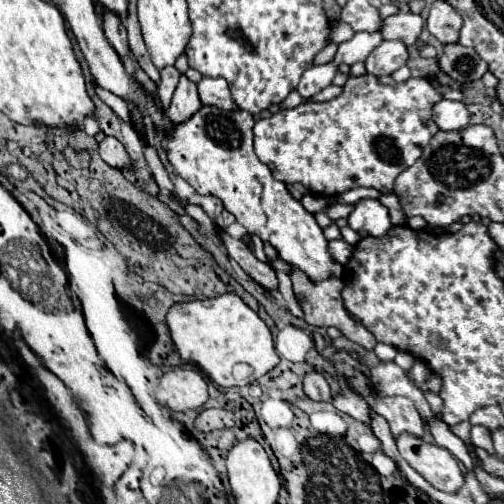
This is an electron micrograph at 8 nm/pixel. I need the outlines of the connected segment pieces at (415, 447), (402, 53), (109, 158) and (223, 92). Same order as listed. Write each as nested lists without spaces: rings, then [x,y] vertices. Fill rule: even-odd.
[[[398,437],[396,445],[408,465],[436,489],[454,495],[464,487],[464,473],[448,449],[416,437]]]
[[[382,41],[366,59],[366,69],[370,75],[382,77],[392,75],[396,69],[406,65],[408,49],[402,41]]]
[[[104,137],[100,143],[98,143],[98,151],[100,151],[100,157],[114,169],[132,169],[132,159],[128,155],[128,151],[124,149],[124,145],[114,139],[114,137]]]
[[[204,77],[198,83],[198,93],[200,93],[200,101],[204,105],[216,105],[220,109],[236,109],[234,101],[230,97],[228,81],[222,77]]]

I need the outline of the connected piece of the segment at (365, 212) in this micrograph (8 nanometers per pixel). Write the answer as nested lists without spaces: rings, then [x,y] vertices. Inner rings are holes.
[[[360,199],[348,217],[348,225],[362,237],[382,237],[390,227],[390,213],[378,199]]]

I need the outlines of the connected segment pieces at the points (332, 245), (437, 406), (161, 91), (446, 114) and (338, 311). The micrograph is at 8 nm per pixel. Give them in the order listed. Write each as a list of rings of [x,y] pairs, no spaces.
[[[338,239],[338,241],[330,241],[330,243],[328,243],[328,251],[332,253],[332,257],[334,257],[340,265],[346,265],[346,263],[348,263],[348,259],[352,257],[354,247],[352,247],[352,245],[348,245],[346,241]]]
[[[424,389],[424,397],[428,399],[434,417],[440,417],[440,409],[442,409],[442,399],[440,399],[440,395],[434,393],[434,391],[430,391],[430,389]]]
[[[164,67],[160,71],[160,85],[158,85],[158,99],[162,103],[162,107],[166,109],[170,105],[170,99],[172,99],[172,93],[176,89],[176,83],[178,83],[178,77],[180,73],[176,71],[176,67]]]
[[[442,99],[434,107],[434,123],[442,131],[462,133],[470,125],[470,113],[468,113],[468,109],[466,109],[464,103]]]
[[[292,267],[290,271],[290,277],[292,277],[292,283],[294,283],[294,295],[296,295],[296,301],[298,305],[302,307],[304,311],[304,321],[308,325],[314,325],[314,327],[336,327],[344,337],[348,337],[350,341],[362,345],[364,349],[374,349],[376,347],[376,337],[344,307],[344,301],[342,301],[342,289],[344,289],[344,281],[340,277],[328,277],[326,281],[312,281],[306,273],[302,273],[300,269]]]

